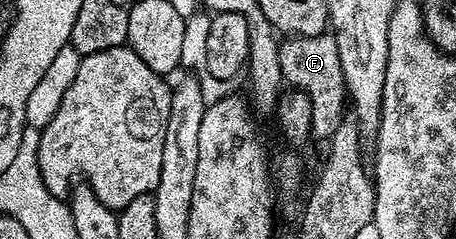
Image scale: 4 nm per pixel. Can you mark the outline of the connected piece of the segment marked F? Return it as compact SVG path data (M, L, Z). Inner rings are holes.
M328 32L310 37L286 36L279 44L279 67L284 84L294 85L292 88L309 100L312 136L318 137L321 143L328 142L335 131L339 131L339 123L347 115L347 94L336 37Z

